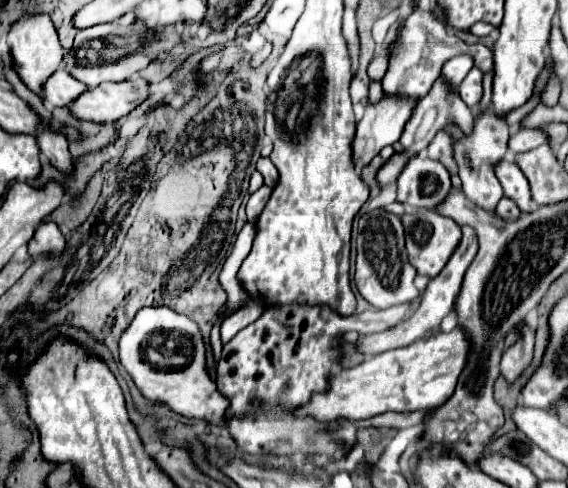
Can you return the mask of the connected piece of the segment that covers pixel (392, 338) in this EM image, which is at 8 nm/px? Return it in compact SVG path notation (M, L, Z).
M464 225L461 227L461 230L462 239L460 240L460 244L458 244L458 248L456 248L456 252L454 252L452 258L448 260L446 268L444 268L436 278L430 280L428 288L424 290L424 296L422 296L422 302L420 302L418 310L416 310L410 318L406 318L402 324L398 324L398 326L394 326L394 328L390 328L390 330L386 330L386 332L370 334L370 336L360 336L358 342L356 342L356 350L358 350L360 354L364 354L364 356L374 356L374 354L382 354L382 352L386 352L386 350L394 350L394 348L408 346L408 344L416 342L424 332L428 332L428 330L440 326L442 318L452 310L454 300L456 300L456 296L458 296L458 292L460 292L460 286L462 286L462 278L464 278L468 266L472 264L476 252L478 252L478 240L476 240L474 228Z

